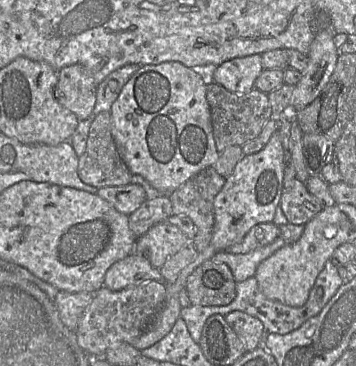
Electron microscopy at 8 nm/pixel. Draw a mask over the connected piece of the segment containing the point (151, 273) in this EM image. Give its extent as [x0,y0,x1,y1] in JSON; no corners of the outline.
[103,253,167,291]

